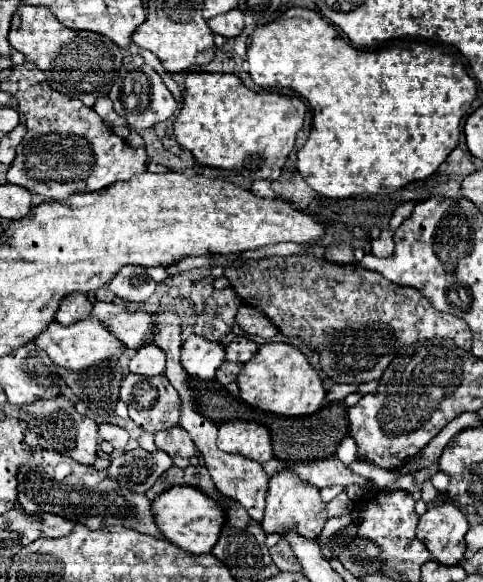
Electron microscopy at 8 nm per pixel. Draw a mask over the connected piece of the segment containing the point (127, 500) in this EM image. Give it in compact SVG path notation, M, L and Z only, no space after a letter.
M31 446L31 452L31 462L17 472L19 504L25 512L57 514L71 522L83 524L89 530L105 526L125 526L143 534L151 534L155 538L165 538L153 522L151 500L145 494L129 492L127 488L121 488L119 484L99 476L95 468L77 464L73 458L67 458L65 454L59 454L55 450Z

